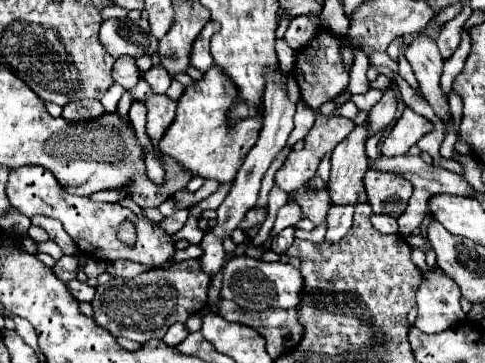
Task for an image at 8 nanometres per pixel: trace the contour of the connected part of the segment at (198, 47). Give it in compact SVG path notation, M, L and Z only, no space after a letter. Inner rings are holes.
M207 23L205 29L201 31L201 35L197 37L195 45L193 45L193 55L191 55L191 65L197 67L199 71L207 71L211 65L213 65L213 59L211 59L211 53L209 53L209 39L211 35L217 31L215 23Z

